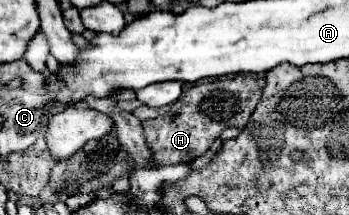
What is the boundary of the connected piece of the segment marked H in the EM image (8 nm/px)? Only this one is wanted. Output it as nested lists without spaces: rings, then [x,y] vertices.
[[[222,76],[212,82],[192,86],[170,106],[166,116],[142,122],[148,146],[154,152],[154,162],[158,166],[166,166],[200,158],[212,142],[220,138],[222,130],[230,126],[244,128],[260,98],[262,90],[252,76]]]

